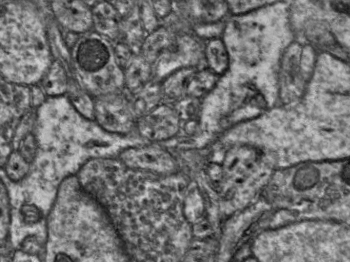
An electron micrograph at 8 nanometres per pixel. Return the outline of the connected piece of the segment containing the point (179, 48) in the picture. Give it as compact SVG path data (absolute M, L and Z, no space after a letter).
M178 33L175 47L175 51L162 53L162 59L152 66L152 81L162 82L175 71L206 60L206 41L194 33Z

